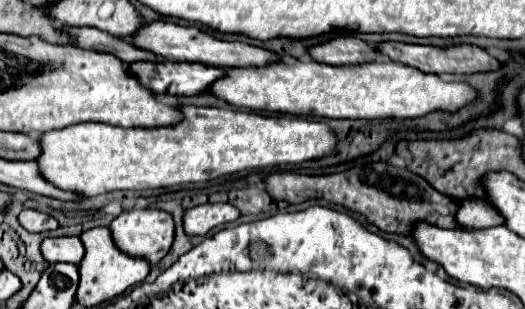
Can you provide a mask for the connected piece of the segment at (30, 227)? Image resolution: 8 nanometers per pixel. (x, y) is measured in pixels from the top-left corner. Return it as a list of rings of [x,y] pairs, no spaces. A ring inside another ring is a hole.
[[[22,210],[18,220],[28,232],[46,232],[46,230],[56,230],[60,226],[56,218],[38,210]]]

